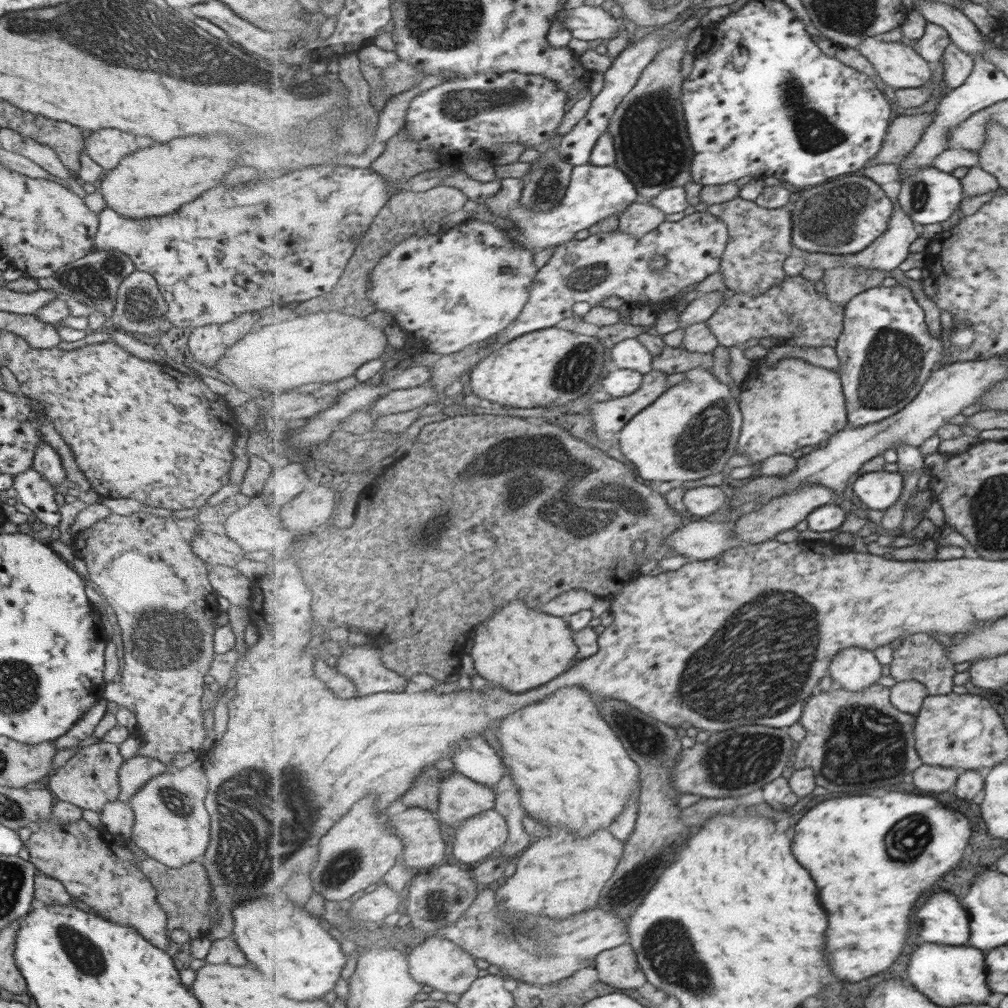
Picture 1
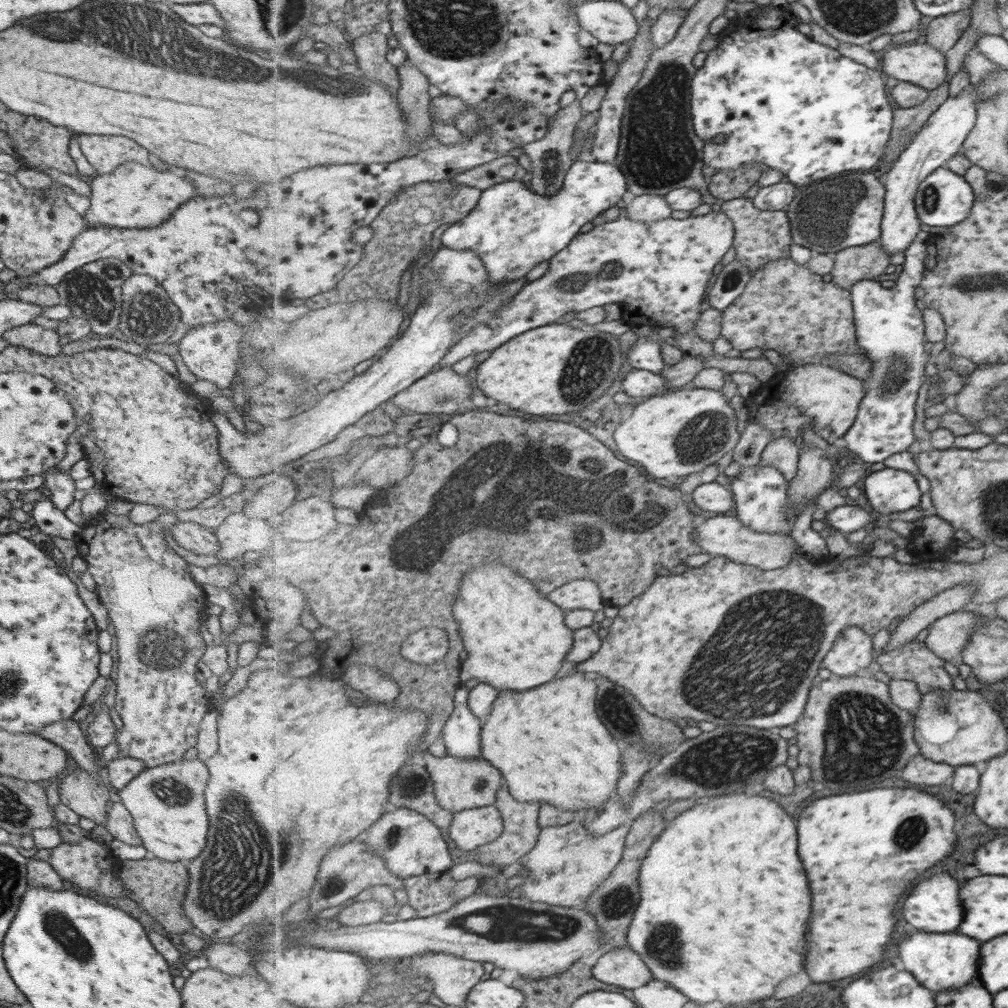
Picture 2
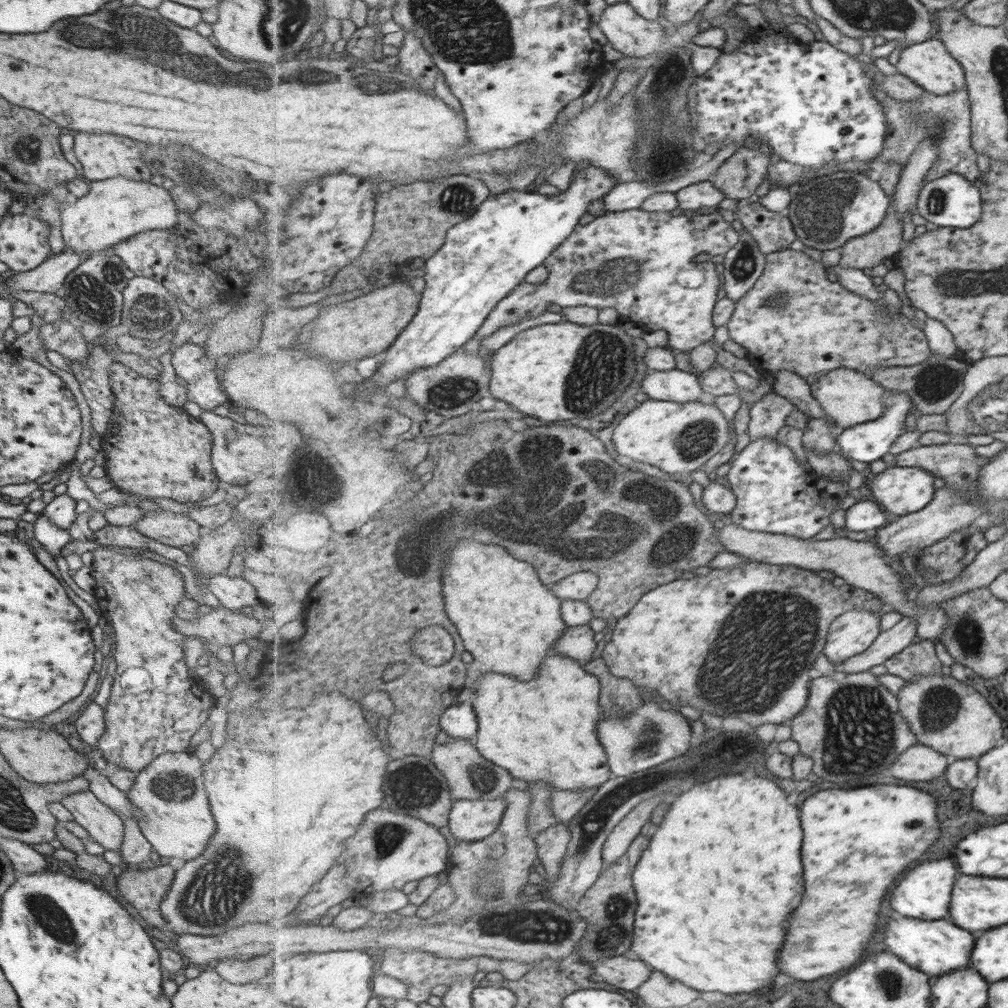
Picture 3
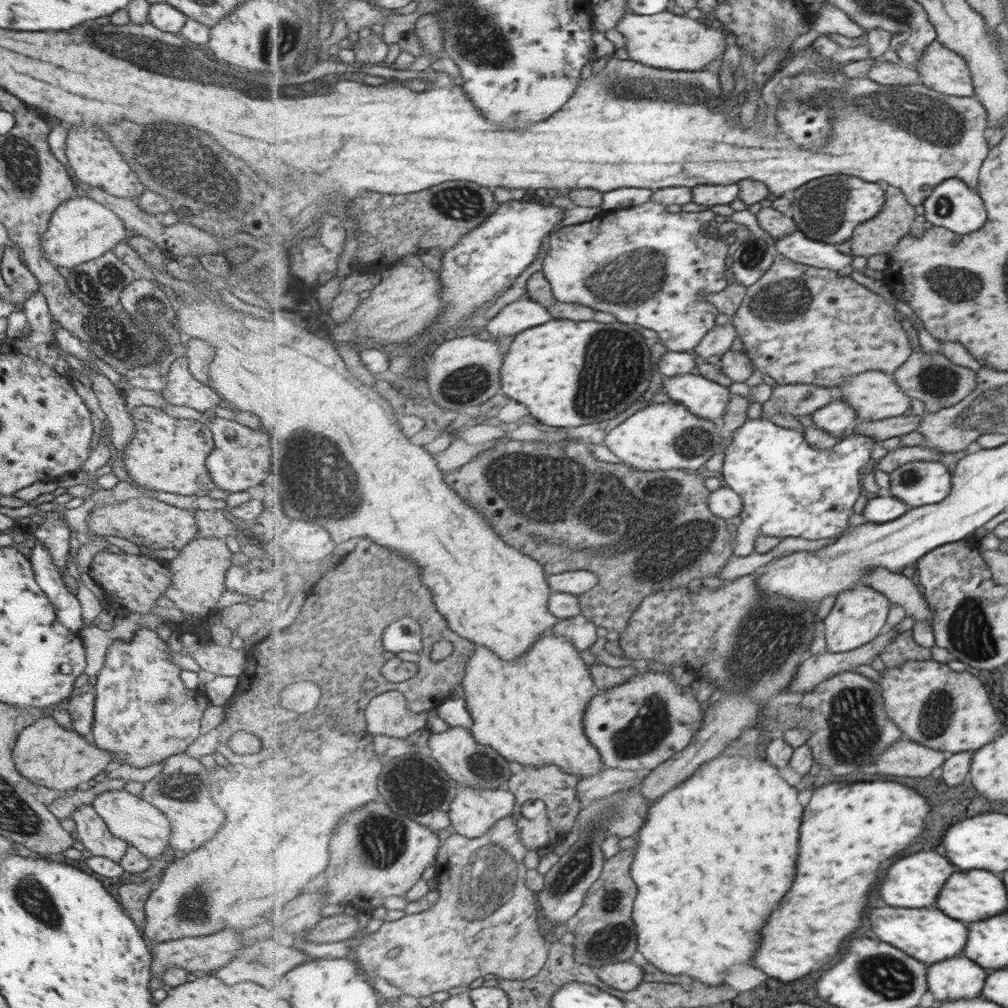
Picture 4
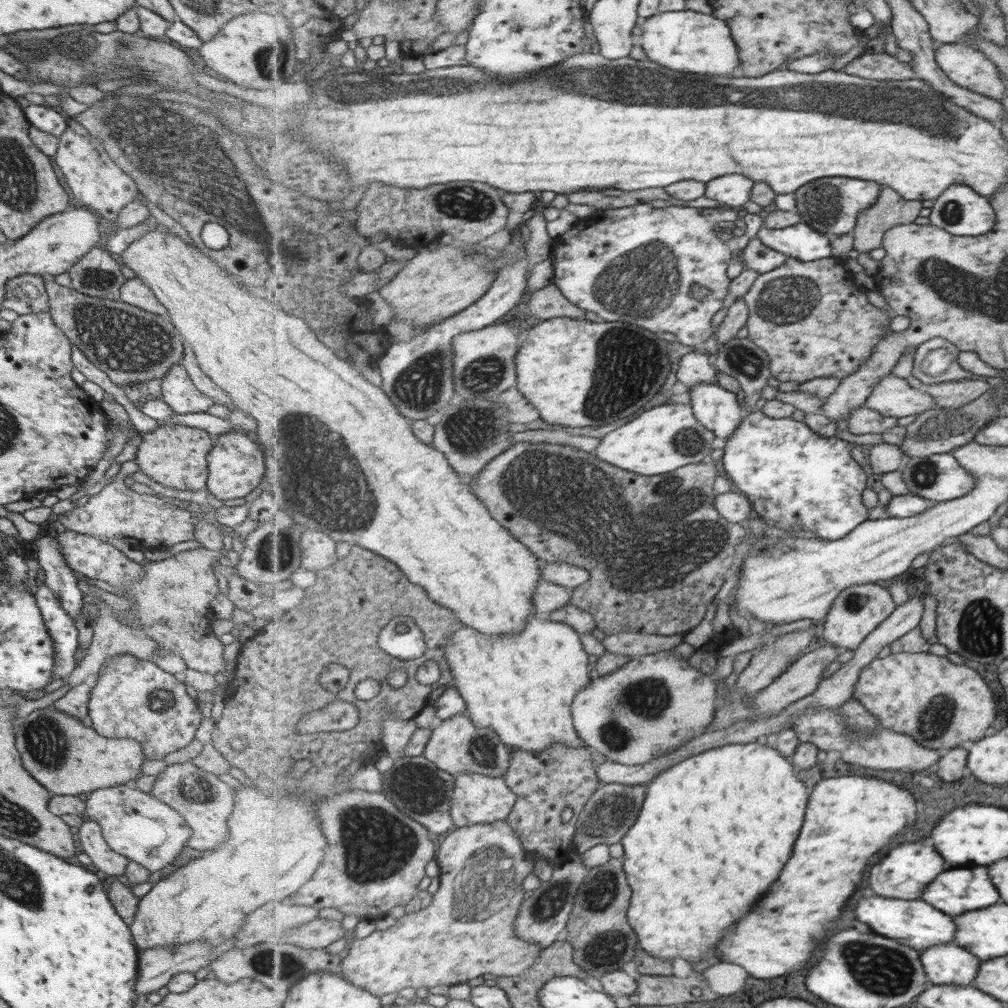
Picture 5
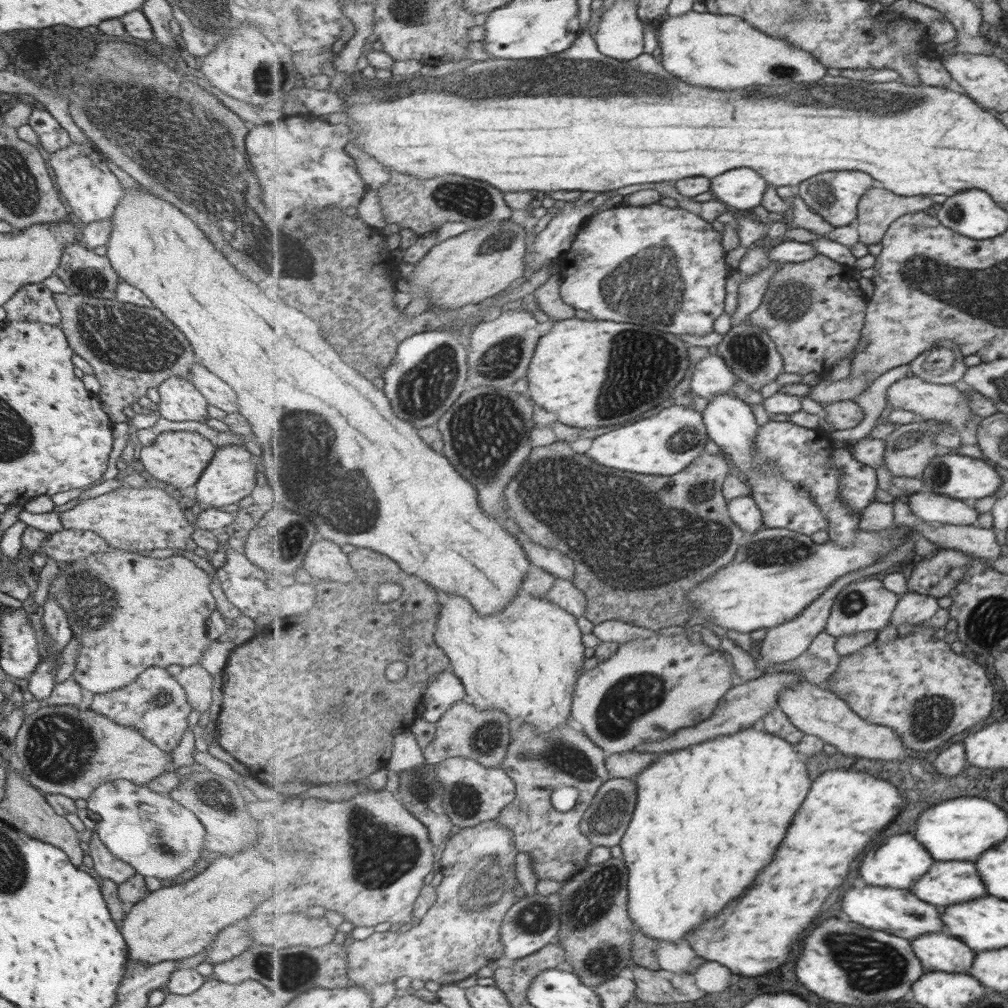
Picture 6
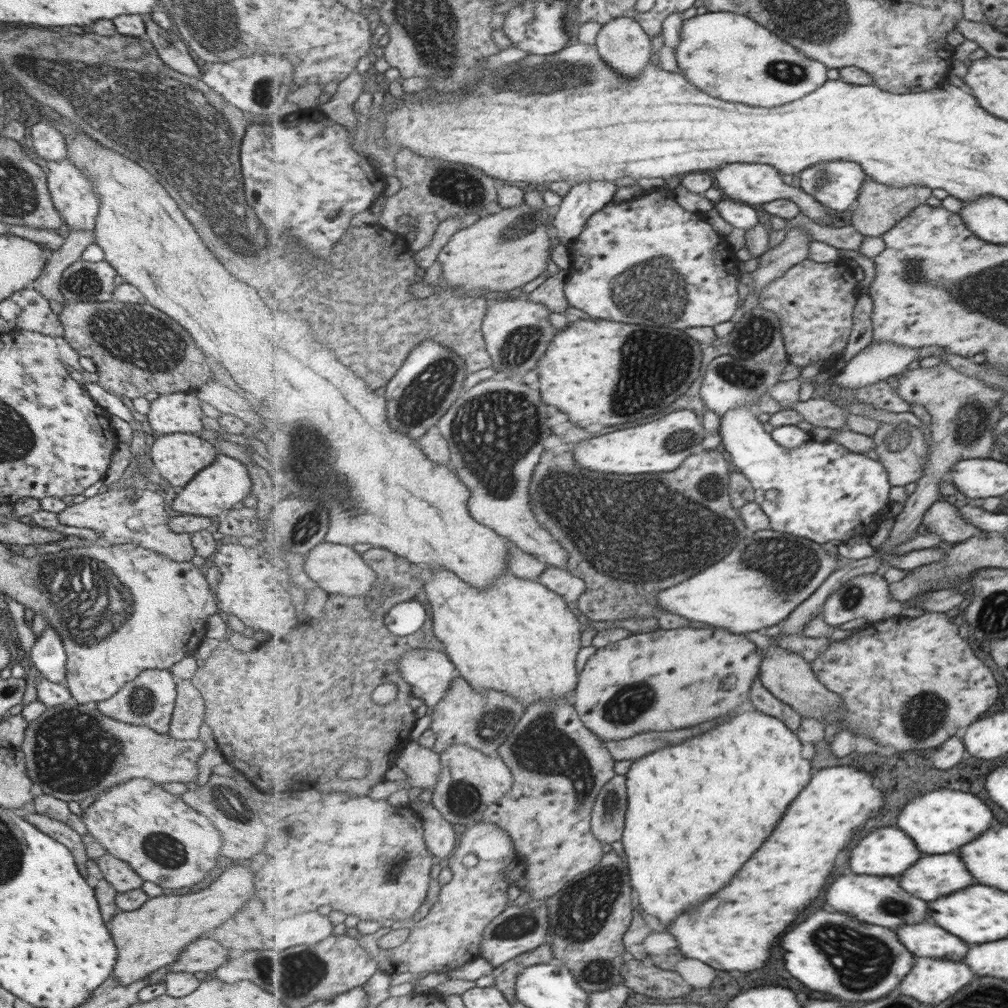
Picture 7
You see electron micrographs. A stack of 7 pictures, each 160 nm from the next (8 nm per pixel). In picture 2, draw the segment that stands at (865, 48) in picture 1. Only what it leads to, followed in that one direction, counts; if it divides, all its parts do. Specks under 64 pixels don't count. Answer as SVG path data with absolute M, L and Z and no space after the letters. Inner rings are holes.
M926 42L905 44L889 49L882 57L882 70L888 76L896 78L898 81L910 82L917 86L926 88L929 91L937 90L937 87L942 82L949 82L951 76L946 76L944 55L939 52L933 44Z

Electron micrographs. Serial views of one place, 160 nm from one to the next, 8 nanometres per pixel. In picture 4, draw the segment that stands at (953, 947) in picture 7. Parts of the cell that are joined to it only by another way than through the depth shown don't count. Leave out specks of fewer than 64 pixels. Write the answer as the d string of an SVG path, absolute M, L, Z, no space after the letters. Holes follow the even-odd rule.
M960 953L928 965L929 994L937 1000L969 1000L980 996L987 971Z

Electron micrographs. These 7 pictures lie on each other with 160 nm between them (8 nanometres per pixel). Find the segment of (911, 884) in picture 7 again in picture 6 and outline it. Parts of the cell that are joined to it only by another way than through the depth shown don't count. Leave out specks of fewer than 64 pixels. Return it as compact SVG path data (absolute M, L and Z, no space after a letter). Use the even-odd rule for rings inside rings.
M935 862L933 870L915 882L910 891L937 908L985 896L973 862Z

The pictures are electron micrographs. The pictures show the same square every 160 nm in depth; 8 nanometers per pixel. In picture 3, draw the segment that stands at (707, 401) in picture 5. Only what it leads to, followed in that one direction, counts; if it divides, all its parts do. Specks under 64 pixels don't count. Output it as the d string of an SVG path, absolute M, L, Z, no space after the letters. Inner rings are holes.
M676 368L668 371L648 371L640 382L640 388L655 400L680 403L714 400L701 389L699 376Z

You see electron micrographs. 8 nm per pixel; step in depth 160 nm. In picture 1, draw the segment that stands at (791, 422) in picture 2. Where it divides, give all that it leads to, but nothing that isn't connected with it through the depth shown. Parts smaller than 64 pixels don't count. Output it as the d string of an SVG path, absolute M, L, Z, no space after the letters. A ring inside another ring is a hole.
M786 358L775 366L755 363L750 378L741 386L740 408L744 416L738 452L748 454L755 468L776 454L791 454L814 449L820 442L829 441L839 431L849 428L849 416L842 377L838 371L817 366L802 358Z

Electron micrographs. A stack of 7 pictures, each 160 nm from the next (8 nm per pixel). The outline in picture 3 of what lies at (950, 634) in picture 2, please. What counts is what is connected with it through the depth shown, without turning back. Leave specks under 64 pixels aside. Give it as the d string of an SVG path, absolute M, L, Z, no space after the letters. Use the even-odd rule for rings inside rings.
M733 522L722 523L718 534L727 551L742 554L750 560L773 565L799 566L810 571L831 571L845 582L876 594L887 606L892 605L895 610L905 613L905 617L915 617L919 623L917 635L924 641L939 641L943 632L942 628L946 627L948 618L943 609L937 606L931 608L918 606L916 599L909 601L905 586L902 585L902 577L891 568L889 562L881 555L882 551L873 541L855 541L837 536L833 539L811 541L811 539L800 539L793 535L747 530Z

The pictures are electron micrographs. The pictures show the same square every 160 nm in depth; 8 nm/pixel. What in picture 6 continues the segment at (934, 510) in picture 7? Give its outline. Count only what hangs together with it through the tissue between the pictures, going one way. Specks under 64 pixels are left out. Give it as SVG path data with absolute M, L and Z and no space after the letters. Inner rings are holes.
M895 498L892 502L895 507L895 523L897 527L907 527L915 531L920 536L926 537L930 542L937 546L937 549L943 550L959 550L964 554L976 558L997 558L1001 555L1002 545L997 540L995 532L987 528L982 528L977 525L947 525L945 523L927 522L918 516L910 509L908 504L901 502Z

